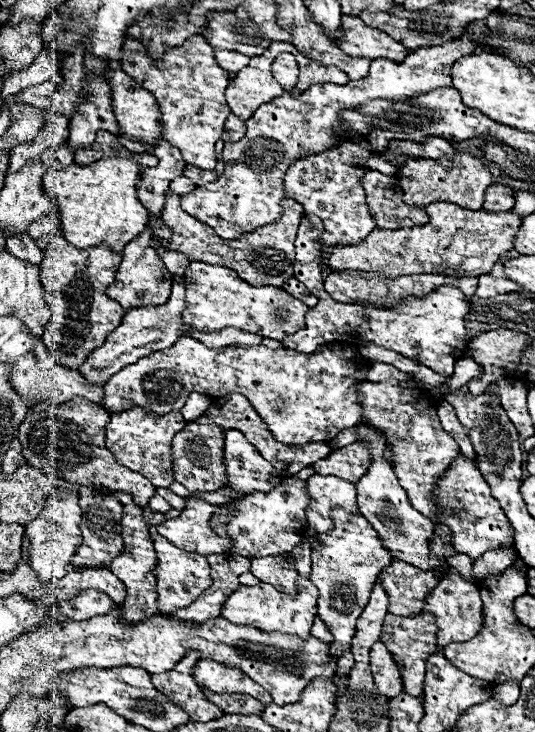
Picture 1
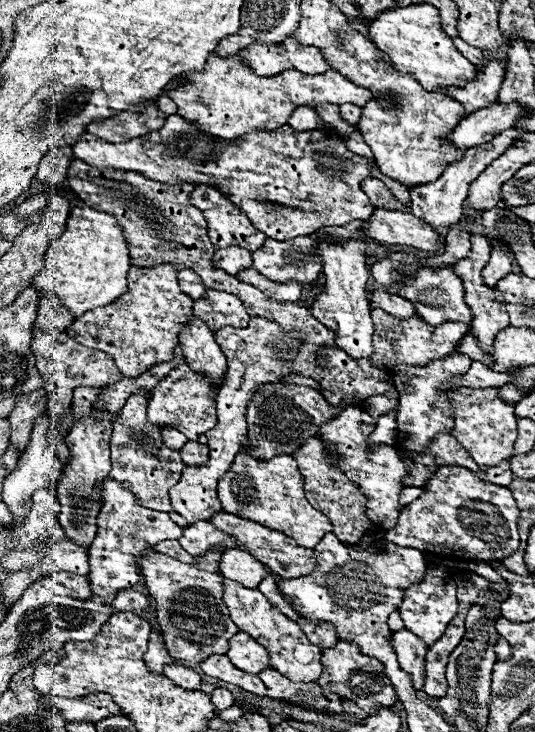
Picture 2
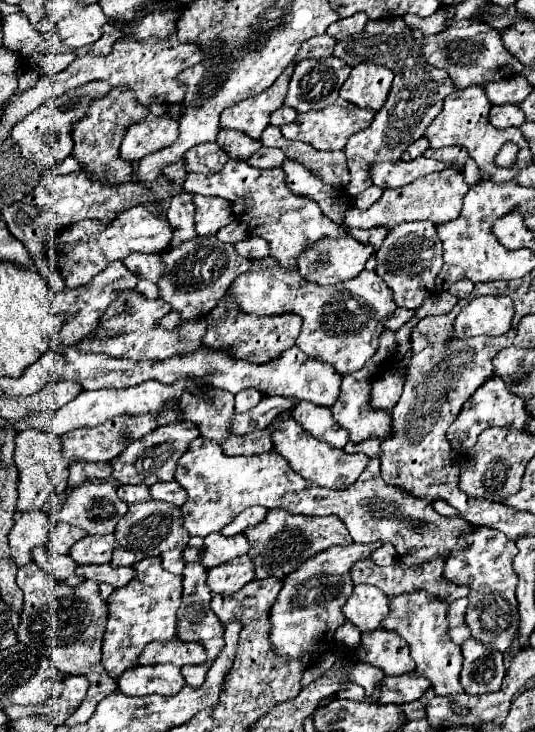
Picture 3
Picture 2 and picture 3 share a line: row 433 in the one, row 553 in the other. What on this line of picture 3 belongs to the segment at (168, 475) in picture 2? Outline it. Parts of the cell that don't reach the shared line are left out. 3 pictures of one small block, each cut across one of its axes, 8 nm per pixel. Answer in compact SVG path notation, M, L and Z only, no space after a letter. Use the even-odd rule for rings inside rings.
M162 500L130 504L128 512L116 524L114 536L116 536L116 550L112 558L114 566L134 566L138 560L148 556L160 556L166 550L184 550L190 540L186 528L182 526L180 508Z

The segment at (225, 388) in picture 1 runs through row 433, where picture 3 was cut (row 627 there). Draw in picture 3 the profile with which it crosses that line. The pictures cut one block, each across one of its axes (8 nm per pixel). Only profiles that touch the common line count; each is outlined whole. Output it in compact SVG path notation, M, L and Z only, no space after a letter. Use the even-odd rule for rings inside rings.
M378 542L326 548L326 552L312 556L310 560L306 560L306 564L284 578L282 590L278 592L278 598L272 604L268 616L272 624L270 642L276 656L296 658L302 660L306 668L312 668L324 658L326 652L332 652L334 634L346 622L342 606L346 604L354 586L350 580L350 568L358 560L368 558L376 548L380 548Z

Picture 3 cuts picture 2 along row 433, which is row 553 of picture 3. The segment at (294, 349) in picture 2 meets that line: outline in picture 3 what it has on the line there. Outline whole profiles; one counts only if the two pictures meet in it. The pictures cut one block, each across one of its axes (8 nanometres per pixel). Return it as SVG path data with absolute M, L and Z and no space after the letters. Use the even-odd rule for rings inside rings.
M220 532L206 536L204 546L206 546L206 556L202 558L202 564L206 568L212 568L212 566L218 566L218 564L230 562L230 560L234 560L238 556L244 556L248 552L248 548L250 548L244 534L226 538Z

